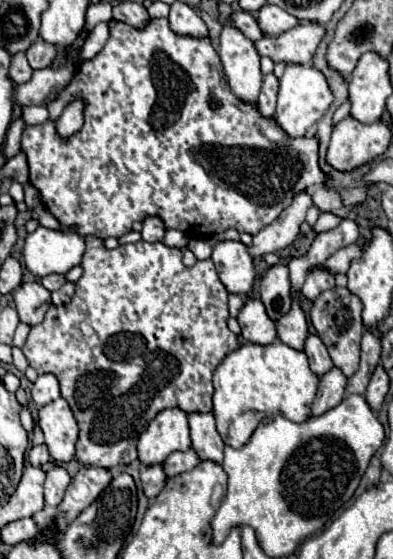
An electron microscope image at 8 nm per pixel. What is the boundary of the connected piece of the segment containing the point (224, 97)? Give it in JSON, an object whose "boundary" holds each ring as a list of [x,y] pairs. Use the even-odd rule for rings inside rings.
{"boundary":[[[165,17],[163,19],[151,19],[141,29],[131,27],[127,23],[117,23],[111,29],[111,37],[105,43],[105,47],[93,59],[83,61],[79,65],[79,69],[75,71],[75,77],[71,79],[71,83],[59,93],[59,97],[55,101],[51,101],[47,105],[47,109],[49,109],[49,121],[45,121],[41,125],[25,127],[25,131],[23,131],[21,149],[23,149],[23,153],[27,155],[27,161],[29,161],[29,181],[41,193],[41,199],[43,199],[45,207],[59,221],[61,229],[65,231],[65,229],[77,227],[77,233],[81,237],[87,237],[87,235],[93,235],[93,237],[99,237],[99,239],[121,237],[121,235],[131,231],[131,225],[135,221],[143,221],[149,215],[157,215],[159,219],[163,219],[167,229],[177,229],[177,231],[183,231],[191,237],[201,237],[201,235],[211,237],[211,235],[217,235],[221,231],[227,231],[229,227],[239,229],[239,233],[245,231],[245,233],[255,235],[257,231],[261,231],[263,227],[273,223],[279,217],[279,213],[291,205],[295,195],[307,191],[311,185],[323,185],[329,179],[319,167],[319,139],[317,139],[317,135],[311,135],[311,137],[309,135],[305,135],[305,137],[289,137],[287,135],[287,137],[281,137],[279,143],[271,141],[261,131],[261,125],[269,125],[269,121],[273,117],[263,117],[255,103],[243,101],[231,91],[227,75],[225,75],[223,65],[221,65],[221,59],[219,59],[217,51],[213,49],[209,37],[177,35],[175,31],[171,31],[169,21]],[[79,95],[89,105],[89,117],[85,117],[85,127],[79,133],[75,133],[67,143],[61,143],[61,139],[55,133],[55,119],[61,115],[63,107],[73,97],[79,97]]]}

